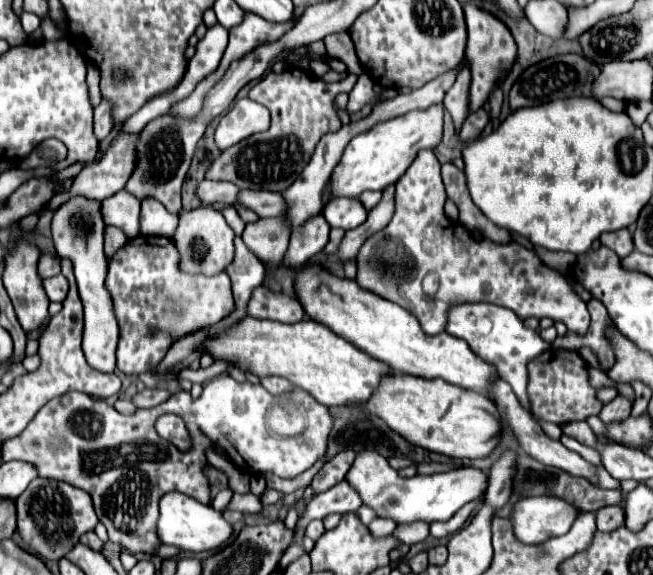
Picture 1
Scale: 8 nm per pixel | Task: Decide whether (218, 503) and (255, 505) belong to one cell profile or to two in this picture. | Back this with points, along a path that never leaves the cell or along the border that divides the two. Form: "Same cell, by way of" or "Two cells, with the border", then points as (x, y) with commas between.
Two cells, with the border (226, 510), (227, 506), (229, 505), (229, 502), (232, 500), (234, 493)

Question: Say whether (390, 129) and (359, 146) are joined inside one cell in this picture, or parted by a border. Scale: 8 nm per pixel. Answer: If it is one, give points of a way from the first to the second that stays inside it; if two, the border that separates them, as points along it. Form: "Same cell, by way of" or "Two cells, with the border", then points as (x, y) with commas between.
Same cell, by way of (375, 139)

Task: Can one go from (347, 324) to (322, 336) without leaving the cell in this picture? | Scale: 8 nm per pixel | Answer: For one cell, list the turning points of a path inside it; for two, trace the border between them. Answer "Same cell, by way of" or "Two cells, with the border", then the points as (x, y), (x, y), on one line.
Two cells, with the border (306, 318), (325, 324), (325, 326), (333, 329), (333, 332), (341, 335), (351, 344), (357, 345), (357, 348), (360, 348), (365, 354), (372, 356)

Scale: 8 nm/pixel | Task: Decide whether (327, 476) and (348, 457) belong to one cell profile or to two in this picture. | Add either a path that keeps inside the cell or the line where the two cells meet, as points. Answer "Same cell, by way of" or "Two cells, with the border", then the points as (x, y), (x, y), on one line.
Same cell, by way of (341, 472), (341, 463)

